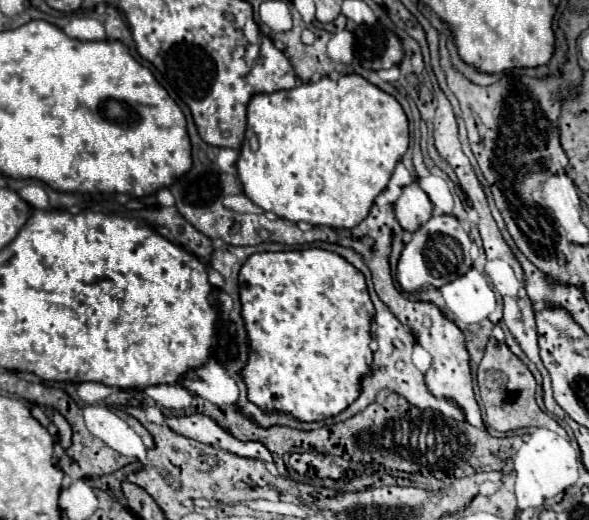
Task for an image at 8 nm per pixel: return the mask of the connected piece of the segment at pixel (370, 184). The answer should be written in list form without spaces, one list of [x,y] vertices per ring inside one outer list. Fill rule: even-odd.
[[[345,74],[337,80],[323,76],[319,82],[307,82],[299,84],[291,90],[279,90],[273,94],[257,94],[251,98],[247,107],[247,138],[241,148],[241,156],[237,160],[237,174],[243,184],[245,196],[255,202],[265,212],[273,212],[279,218],[287,218],[291,222],[309,222],[313,226],[331,226],[331,228],[353,228],[357,226],[371,210],[373,200],[387,188],[387,182],[391,178],[391,172],[395,170],[395,164],[401,160],[409,146],[409,120],[405,116],[403,106],[387,92],[371,84],[359,74]]]

